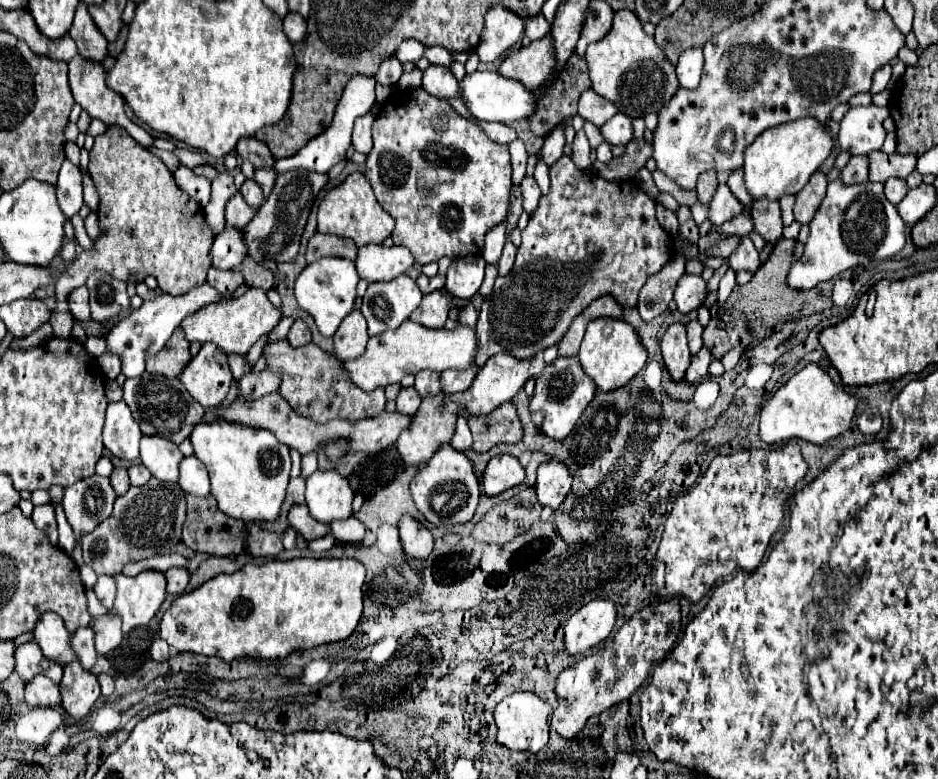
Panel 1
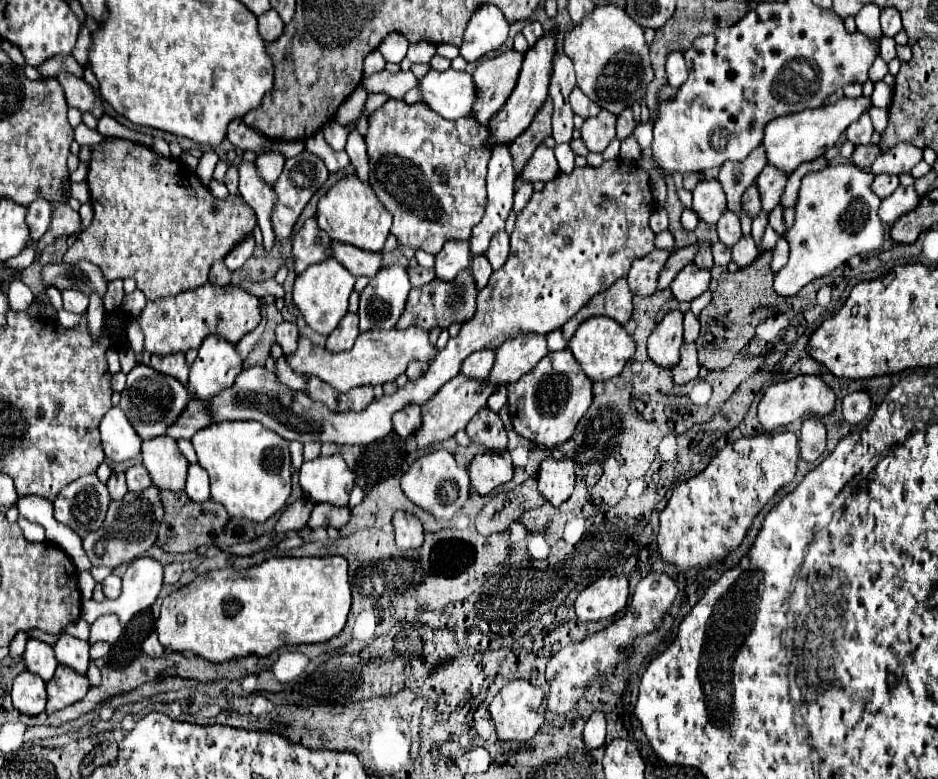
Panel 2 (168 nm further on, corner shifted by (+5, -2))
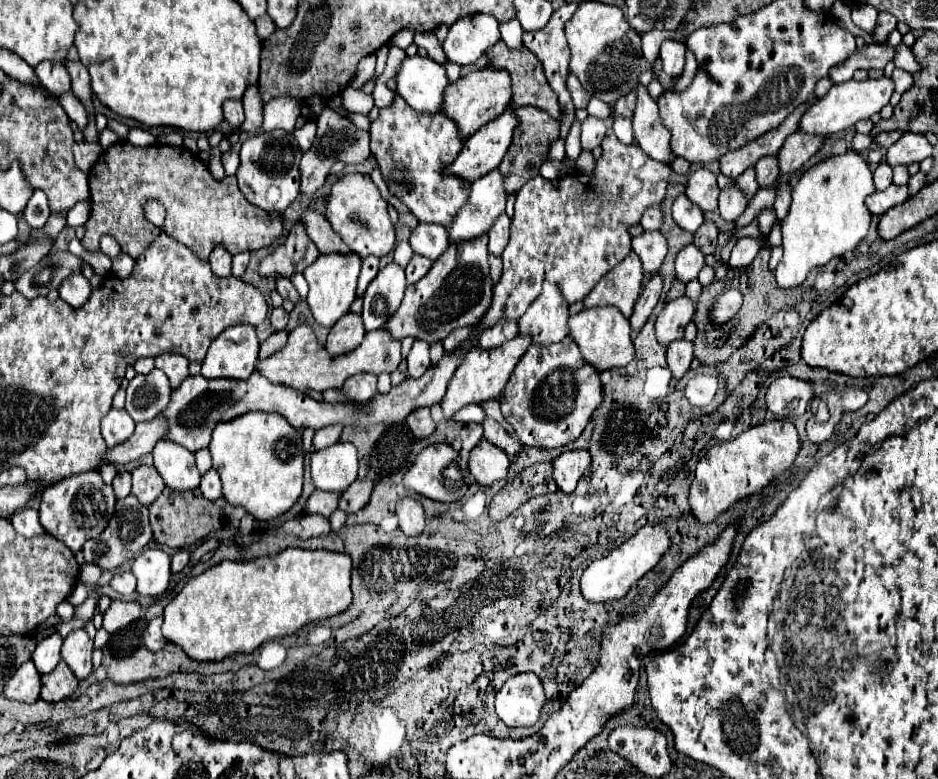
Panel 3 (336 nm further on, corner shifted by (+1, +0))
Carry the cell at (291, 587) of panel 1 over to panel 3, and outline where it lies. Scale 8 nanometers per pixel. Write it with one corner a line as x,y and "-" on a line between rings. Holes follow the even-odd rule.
286,548
280,554
256,558
250,562
220,562
204,574
190,578
182,590
166,604
162,634
168,642
180,646
190,658
214,662
232,654
252,654
268,640
296,634
300,628
342,614
352,602
350,592
350,556
328,550

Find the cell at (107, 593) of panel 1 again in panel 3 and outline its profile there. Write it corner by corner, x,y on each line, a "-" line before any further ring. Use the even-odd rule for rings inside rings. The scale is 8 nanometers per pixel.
120,572
114,574
114,578
110,580
110,588
116,592
116,596
130,596
136,590
136,578
132,572

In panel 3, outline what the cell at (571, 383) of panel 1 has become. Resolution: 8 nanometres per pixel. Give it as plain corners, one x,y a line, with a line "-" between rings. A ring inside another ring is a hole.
566,336
558,344
530,346
516,364
502,396
502,414
512,424
524,446
562,448
574,442
586,428
592,412
602,402
598,372
584,362
576,342

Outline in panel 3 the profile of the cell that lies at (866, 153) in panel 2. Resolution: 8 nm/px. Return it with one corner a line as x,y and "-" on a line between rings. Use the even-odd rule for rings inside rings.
884,132
884,134
880,134
880,136
874,138
874,144
876,144
876,146
882,146
882,148
888,148
888,146
892,146
900,136
902,136
902,132

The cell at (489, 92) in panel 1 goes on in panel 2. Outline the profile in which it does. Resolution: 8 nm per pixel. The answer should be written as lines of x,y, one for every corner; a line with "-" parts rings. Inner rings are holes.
452,68
438,72
438,70
428,70
426,76
418,78
418,92
422,96
422,104
428,106
430,110
434,110
436,114
440,114
442,118
448,120
458,120
464,116
470,116
470,104
474,104
474,84
470,74
466,72
456,72

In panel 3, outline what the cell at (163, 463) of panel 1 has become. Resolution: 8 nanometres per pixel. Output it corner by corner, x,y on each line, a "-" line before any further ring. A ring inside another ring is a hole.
160,440
154,450
154,468
162,476
164,484
172,490
194,490
200,484
200,472
194,464
194,454
186,452
172,440

